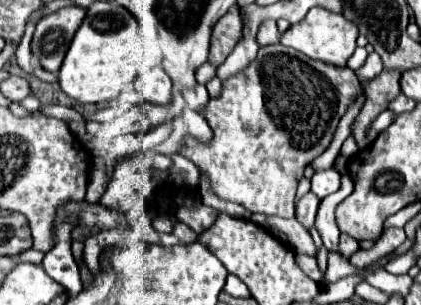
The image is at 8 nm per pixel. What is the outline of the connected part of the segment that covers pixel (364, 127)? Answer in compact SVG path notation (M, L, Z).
M383 71L381 75L377 75L375 79L371 79L365 85L365 103L363 103L359 115L355 117L353 125L351 125L351 133L357 137L359 149L365 149L365 147L371 145L371 139L369 139L371 123L401 93L399 77L401 77L401 73Z

